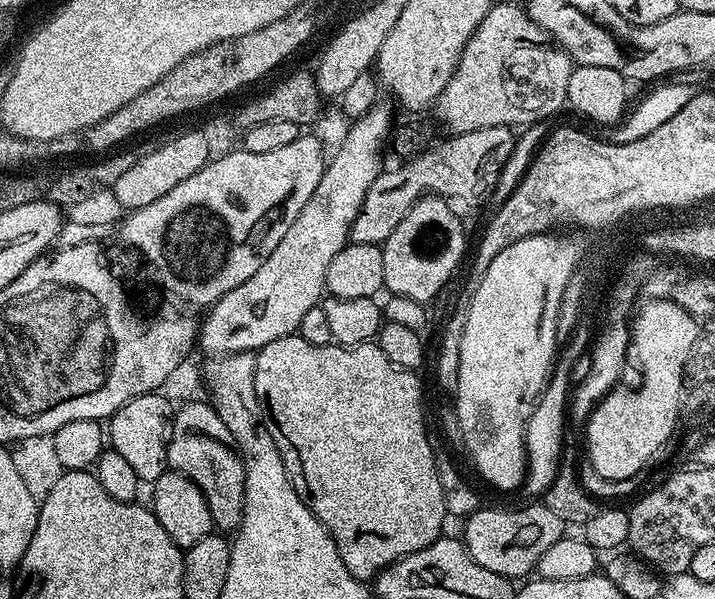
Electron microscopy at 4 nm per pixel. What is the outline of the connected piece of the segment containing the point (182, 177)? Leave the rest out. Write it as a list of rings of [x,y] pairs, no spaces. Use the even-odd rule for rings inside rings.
[[[203,131],[184,132],[181,136],[176,136],[173,140],[165,142],[161,148],[156,148],[153,152],[145,151],[143,156],[138,158],[134,166],[127,170],[114,187],[116,200],[124,207],[124,210],[150,206],[150,202],[158,202],[162,194],[170,194],[178,182],[186,182],[190,174],[194,174],[200,167],[207,164],[210,155],[207,148],[207,138]]]

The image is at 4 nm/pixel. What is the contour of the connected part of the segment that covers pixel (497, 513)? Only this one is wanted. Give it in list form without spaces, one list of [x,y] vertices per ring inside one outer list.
[[[532,502],[529,508],[485,508],[480,506],[463,521],[462,543],[470,558],[494,574],[509,578],[527,577],[535,569],[538,558],[554,546],[554,542],[565,539],[566,522],[554,514],[543,502]]]

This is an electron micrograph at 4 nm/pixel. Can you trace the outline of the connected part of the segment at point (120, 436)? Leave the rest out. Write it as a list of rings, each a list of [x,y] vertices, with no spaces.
[[[159,391],[147,392],[126,402],[110,418],[111,451],[122,454],[142,482],[154,482],[163,472],[169,471],[168,443],[172,437],[174,404]]]

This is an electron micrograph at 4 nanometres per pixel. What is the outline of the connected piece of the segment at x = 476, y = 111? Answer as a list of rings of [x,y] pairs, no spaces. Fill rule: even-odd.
[[[500,2],[493,3],[492,9],[486,14],[486,18],[480,24],[478,30],[474,30],[474,34],[470,38],[470,42],[466,42],[462,58],[458,62],[458,66],[454,70],[454,74],[450,78],[450,82],[446,82],[446,90],[442,90],[442,94],[436,99],[434,105],[434,113],[445,124],[451,133],[469,132],[470,130],[482,130],[490,126],[506,126],[510,129],[515,129],[516,124],[519,126],[527,126],[529,124],[539,124],[547,121],[547,116],[552,116],[560,107],[565,107],[568,98],[568,83],[570,82],[570,74],[572,73],[574,65],[568,53],[555,43],[551,36],[545,32],[542,26],[538,26],[528,17],[527,11],[523,7],[520,8],[516,4],[500,4]]]

